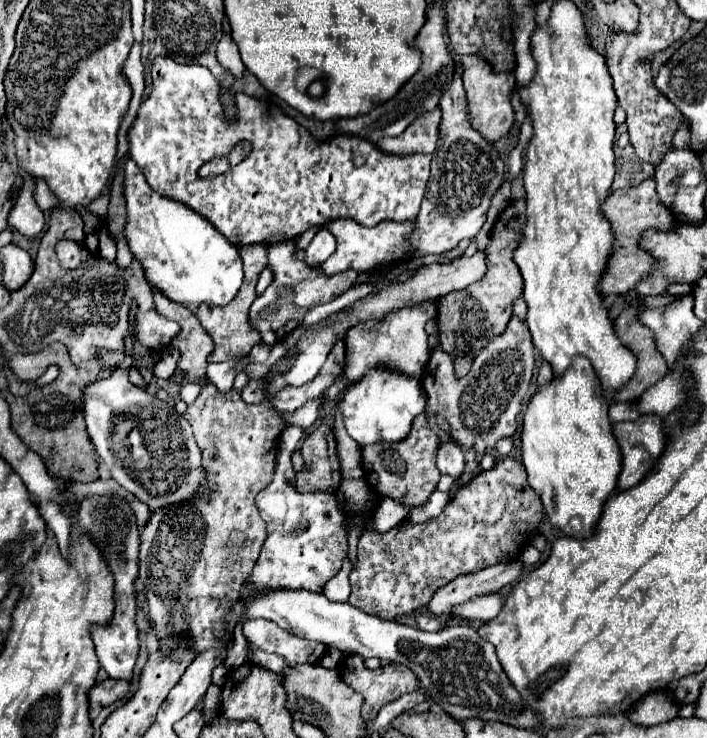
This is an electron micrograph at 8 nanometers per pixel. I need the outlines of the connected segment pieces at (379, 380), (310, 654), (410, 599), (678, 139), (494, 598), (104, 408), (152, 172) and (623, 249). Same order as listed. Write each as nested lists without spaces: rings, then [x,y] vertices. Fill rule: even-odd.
[[[371,369],[361,381],[347,387],[339,407],[343,411],[343,421],[347,433],[363,447],[371,443],[397,443],[405,439],[411,431],[413,419],[425,409],[425,393],[419,379],[407,375],[397,375],[395,371]]]
[[[249,619],[243,625],[243,635],[251,645],[267,653],[281,655],[287,665],[313,663],[319,661],[319,657],[325,653],[323,645],[311,645],[307,639],[287,633],[279,629],[273,621],[265,619]]]
[[[511,457],[495,463],[491,471],[479,473],[451,499],[443,515],[425,521],[423,525],[401,523],[387,533],[363,531],[357,547],[357,565],[351,571],[351,597],[349,603],[369,615],[381,619],[397,619],[429,605],[433,593],[445,583],[453,581],[457,575],[475,573],[489,565],[517,561],[525,543],[535,535],[543,519],[543,505],[537,493],[527,483],[527,473],[523,465]]]
[[[683,124],[673,137],[673,146],[689,149],[691,146],[691,134],[687,124]]]
[[[489,593],[489,595],[479,595],[477,599],[469,599],[469,603],[461,603],[461,607],[453,609],[451,615],[465,621],[487,623],[489,619],[495,619],[501,609],[503,609],[501,595]]]
[[[132,325],[125,338],[124,352],[126,359],[115,373],[85,387],[83,417],[89,439],[109,467],[111,477],[155,511],[157,507],[185,501],[207,485],[201,469],[201,449],[193,439],[189,423],[171,405],[129,381],[127,370],[133,366],[134,354]]]
[[[157,57],[153,61],[151,75],[153,75],[153,91],[141,103],[137,119],[127,131],[129,157],[145,173],[145,179],[157,193],[171,197],[191,207],[193,211],[205,215],[213,223],[213,227],[233,245],[237,247],[253,243],[273,245],[277,241],[295,239],[303,231],[311,227],[321,227],[339,217],[349,217],[361,223],[363,227],[375,227],[385,219],[413,221],[417,217],[419,205],[425,195],[425,185],[429,181],[431,155],[403,155],[403,157],[385,155],[377,145],[351,135],[333,135],[327,141],[317,143],[299,123],[287,117],[273,101],[253,99],[245,93],[235,93],[237,115],[235,121],[227,123],[225,109],[221,103],[221,85],[207,67],[179,65],[169,57]],[[239,141],[249,141],[253,145],[251,155],[243,163],[239,163],[237,167],[229,169],[219,177],[201,179],[197,175],[203,163],[215,157],[229,155]]]
[[[647,179],[643,181],[641,185],[637,187],[629,187],[629,189],[619,189],[619,191],[613,191],[609,193],[609,197],[605,199],[605,203],[601,205],[601,213],[607,217],[607,221],[611,223],[613,227],[613,233],[615,233],[615,245],[613,245],[613,255],[609,257],[609,263],[607,263],[607,269],[605,269],[605,275],[601,277],[601,283],[599,283],[599,291],[601,295],[613,295],[613,293],[627,293],[631,291],[639,279],[643,279],[645,275],[649,275],[649,271],[653,269],[655,261],[651,259],[649,253],[641,251],[639,249],[639,235],[645,231],[645,229],[661,229],[661,231],[667,231],[671,229],[677,221],[675,217],[659,205],[657,201],[657,193],[655,193],[655,183],[653,179]]]

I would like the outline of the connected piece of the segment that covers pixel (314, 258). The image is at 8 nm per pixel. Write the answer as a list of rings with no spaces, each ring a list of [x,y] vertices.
[[[325,227],[319,229],[319,233],[313,237],[313,241],[305,249],[305,263],[309,263],[311,267],[319,267],[335,251],[335,245],[337,245],[335,237]]]

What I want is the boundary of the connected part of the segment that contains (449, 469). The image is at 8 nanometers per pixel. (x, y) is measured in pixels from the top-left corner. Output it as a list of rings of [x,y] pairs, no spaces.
[[[443,443],[437,453],[437,469],[443,475],[451,475],[453,479],[459,479],[465,469],[465,457],[461,447],[455,443]]]

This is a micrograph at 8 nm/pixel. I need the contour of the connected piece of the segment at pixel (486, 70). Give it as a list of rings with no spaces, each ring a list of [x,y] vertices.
[[[465,55],[461,57],[463,63],[463,87],[467,95],[467,111],[469,111],[469,123],[473,123],[473,129],[479,131],[489,141],[499,141],[503,135],[509,133],[509,129],[515,123],[513,107],[511,107],[511,91],[515,87],[515,75],[513,71],[495,73],[485,59],[477,55]]]

